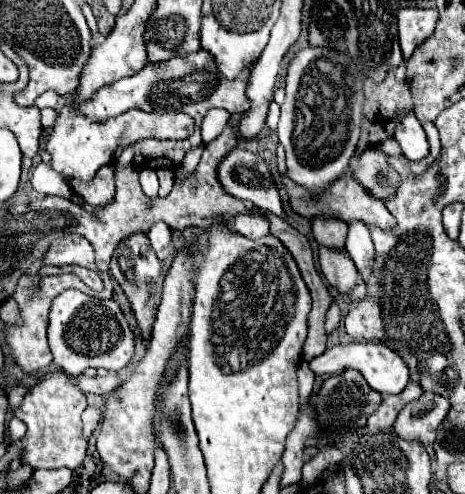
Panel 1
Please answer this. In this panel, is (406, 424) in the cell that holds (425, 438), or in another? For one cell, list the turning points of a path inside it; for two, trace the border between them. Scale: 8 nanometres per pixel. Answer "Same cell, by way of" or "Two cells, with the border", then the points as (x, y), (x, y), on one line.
Same cell, by way of (425, 437)

